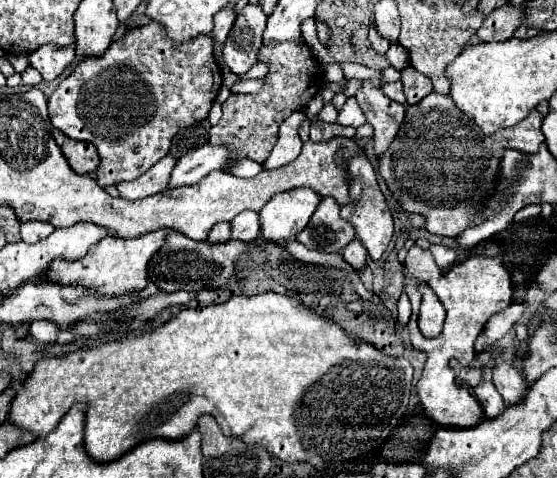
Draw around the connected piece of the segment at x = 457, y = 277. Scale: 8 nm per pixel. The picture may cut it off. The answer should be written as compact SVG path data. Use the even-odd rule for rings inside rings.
M411 247L405 259L405 277L415 277L419 281L425 281L441 299L447 319L443 325L443 331L429 339L421 333L417 325L417 315L419 315L419 305L421 305L421 293L415 287L407 289L413 313L409 319L409 335L411 335L411 345L427 355L423 375L417 383L417 395L419 395L419 385L447 385L447 379L455 379L453 369L449 367L449 359L459 359L461 365L469 365L475 353L475 341L477 335L481 333L481 327L487 323L487 319L509 307L513 301L513 283L511 283L511 273L505 269L501 255L495 257L469 257L461 265L453 265L449 269L439 269L437 263L433 261L433 255L429 251L423 251L419 247Z

